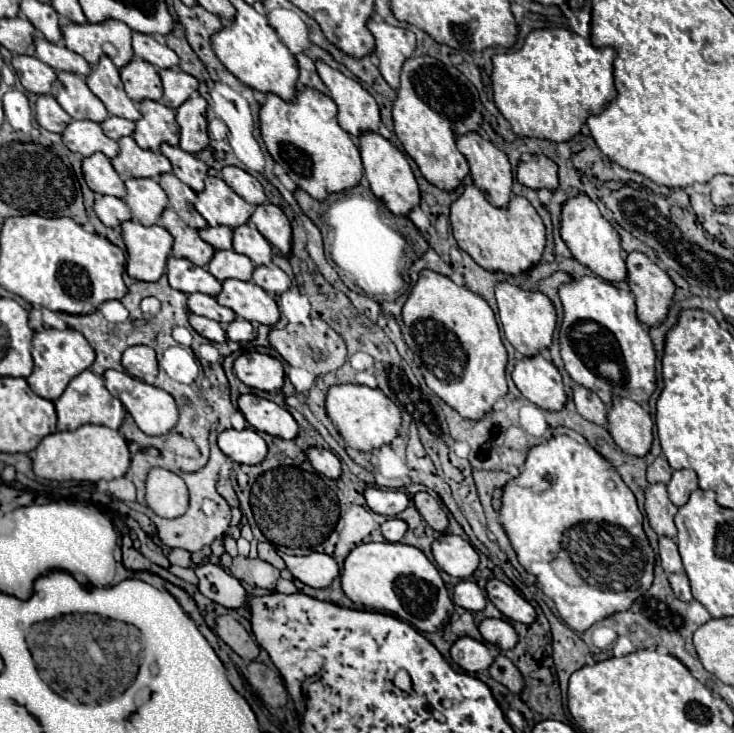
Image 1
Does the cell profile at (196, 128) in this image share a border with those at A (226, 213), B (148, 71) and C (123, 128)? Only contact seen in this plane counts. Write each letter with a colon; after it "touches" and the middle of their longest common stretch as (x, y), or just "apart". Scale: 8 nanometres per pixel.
A: apart
B: apart
C: apart

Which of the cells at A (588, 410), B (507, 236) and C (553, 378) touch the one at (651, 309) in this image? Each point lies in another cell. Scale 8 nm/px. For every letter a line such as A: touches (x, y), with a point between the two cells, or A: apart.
A: apart
B: apart
C: apart

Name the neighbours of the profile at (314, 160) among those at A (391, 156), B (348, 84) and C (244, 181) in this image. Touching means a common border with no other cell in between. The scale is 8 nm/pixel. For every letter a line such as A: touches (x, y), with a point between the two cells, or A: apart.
A: touches (360, 157)
B: touches (338, 120)
C: apart

